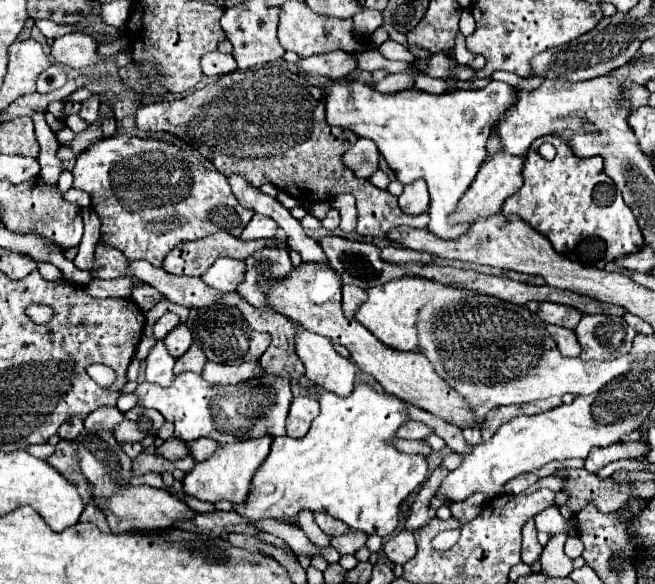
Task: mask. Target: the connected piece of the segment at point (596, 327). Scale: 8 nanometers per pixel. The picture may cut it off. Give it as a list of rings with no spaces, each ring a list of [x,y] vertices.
[[[609,314],[583,316],[575,328],[583,360],[613,360],[631,350],[637,332],[621,318]]]

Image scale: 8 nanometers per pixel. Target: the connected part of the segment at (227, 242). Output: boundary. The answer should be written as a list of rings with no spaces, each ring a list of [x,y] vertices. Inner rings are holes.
[[[213,234],[201,240],[183,242],[177,246],[177,250],[171,250],[163,262],[163,268],[171,274],[187,274],[187,276],[199,276],[203,274],[217,258],[237,258],[245,260],[253,252],[261,248],[273,248],[279,246],[277,238],[263,238],[261,242],[243,242],[231,234]]]

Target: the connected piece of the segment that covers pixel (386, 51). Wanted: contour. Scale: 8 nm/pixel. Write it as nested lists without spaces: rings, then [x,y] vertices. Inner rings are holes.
[[[387,40],[387,42],[381,44],[381,54],[387,60],[405,60],[405,62],[413,62],[415,60],[415,56],[409,52],[409,48],[405,48],[403,44],[393,42],[393,40]]]

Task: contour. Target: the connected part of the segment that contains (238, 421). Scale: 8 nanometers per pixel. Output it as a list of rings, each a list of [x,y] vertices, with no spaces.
[[[183,372],[175,376],[173,384],[167,388],[151,382],[141,382],[135,392],[141,406],[159,410],[163,418],[175,426],[177,438],[185,442],[197,438],[213,438],[223,444],[255,440],[263,436],[285,436],[285,418],[293,400],[289,380],[269,372],[263,372],[261,378],[245,380],[237,386],[209,384],[201,378],[201,374]]]

